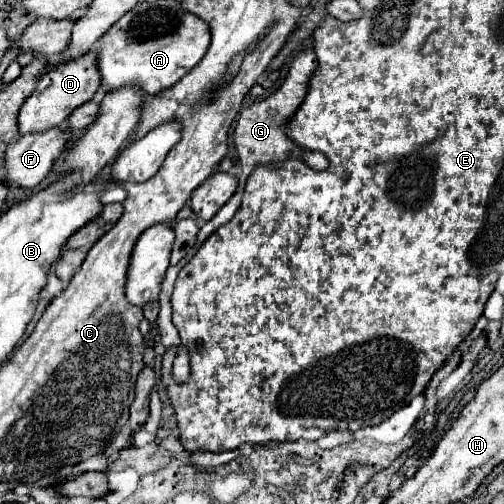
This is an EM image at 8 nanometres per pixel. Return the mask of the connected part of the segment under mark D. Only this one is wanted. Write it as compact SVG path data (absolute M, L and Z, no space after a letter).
M90 49L88 55L78 57L76 61L64 61L56 65L56 69L50 69L42 77L42 81L48 81L48 87L36 89L20 109L20 115L18 115L20 135L46 131L50 127L62 125L76 107L80 107L82 103L94 97L94 93L100 89L100 73L96 73L96 49Z

